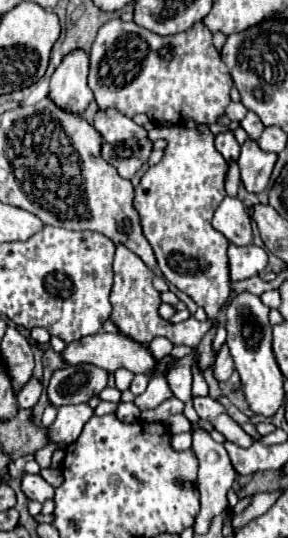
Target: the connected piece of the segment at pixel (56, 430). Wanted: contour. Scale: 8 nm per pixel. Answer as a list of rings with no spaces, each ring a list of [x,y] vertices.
[[[73,404],[61,406],[57,410],[57,418],[49,430],[49,438],[53,444],[71,444],[83,432],[83,426],[91,420],[93,408],[89,404]]]

